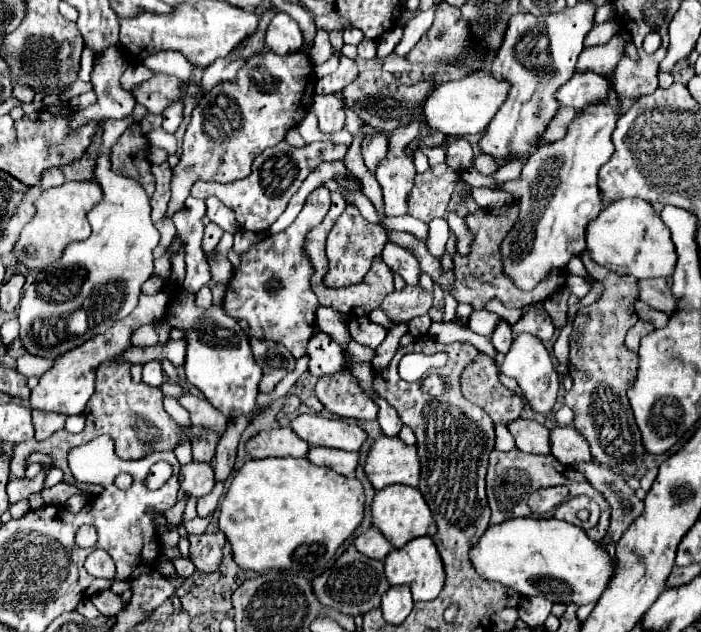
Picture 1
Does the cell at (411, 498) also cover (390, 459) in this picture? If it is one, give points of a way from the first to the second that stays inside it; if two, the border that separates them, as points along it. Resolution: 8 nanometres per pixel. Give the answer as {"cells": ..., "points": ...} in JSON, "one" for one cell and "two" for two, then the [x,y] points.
{"cells":"two","points":[[376,491],[381,490],[381,488],[386,488],[387,486],[393,484],[404,484],[407,486],[417,487]]}

